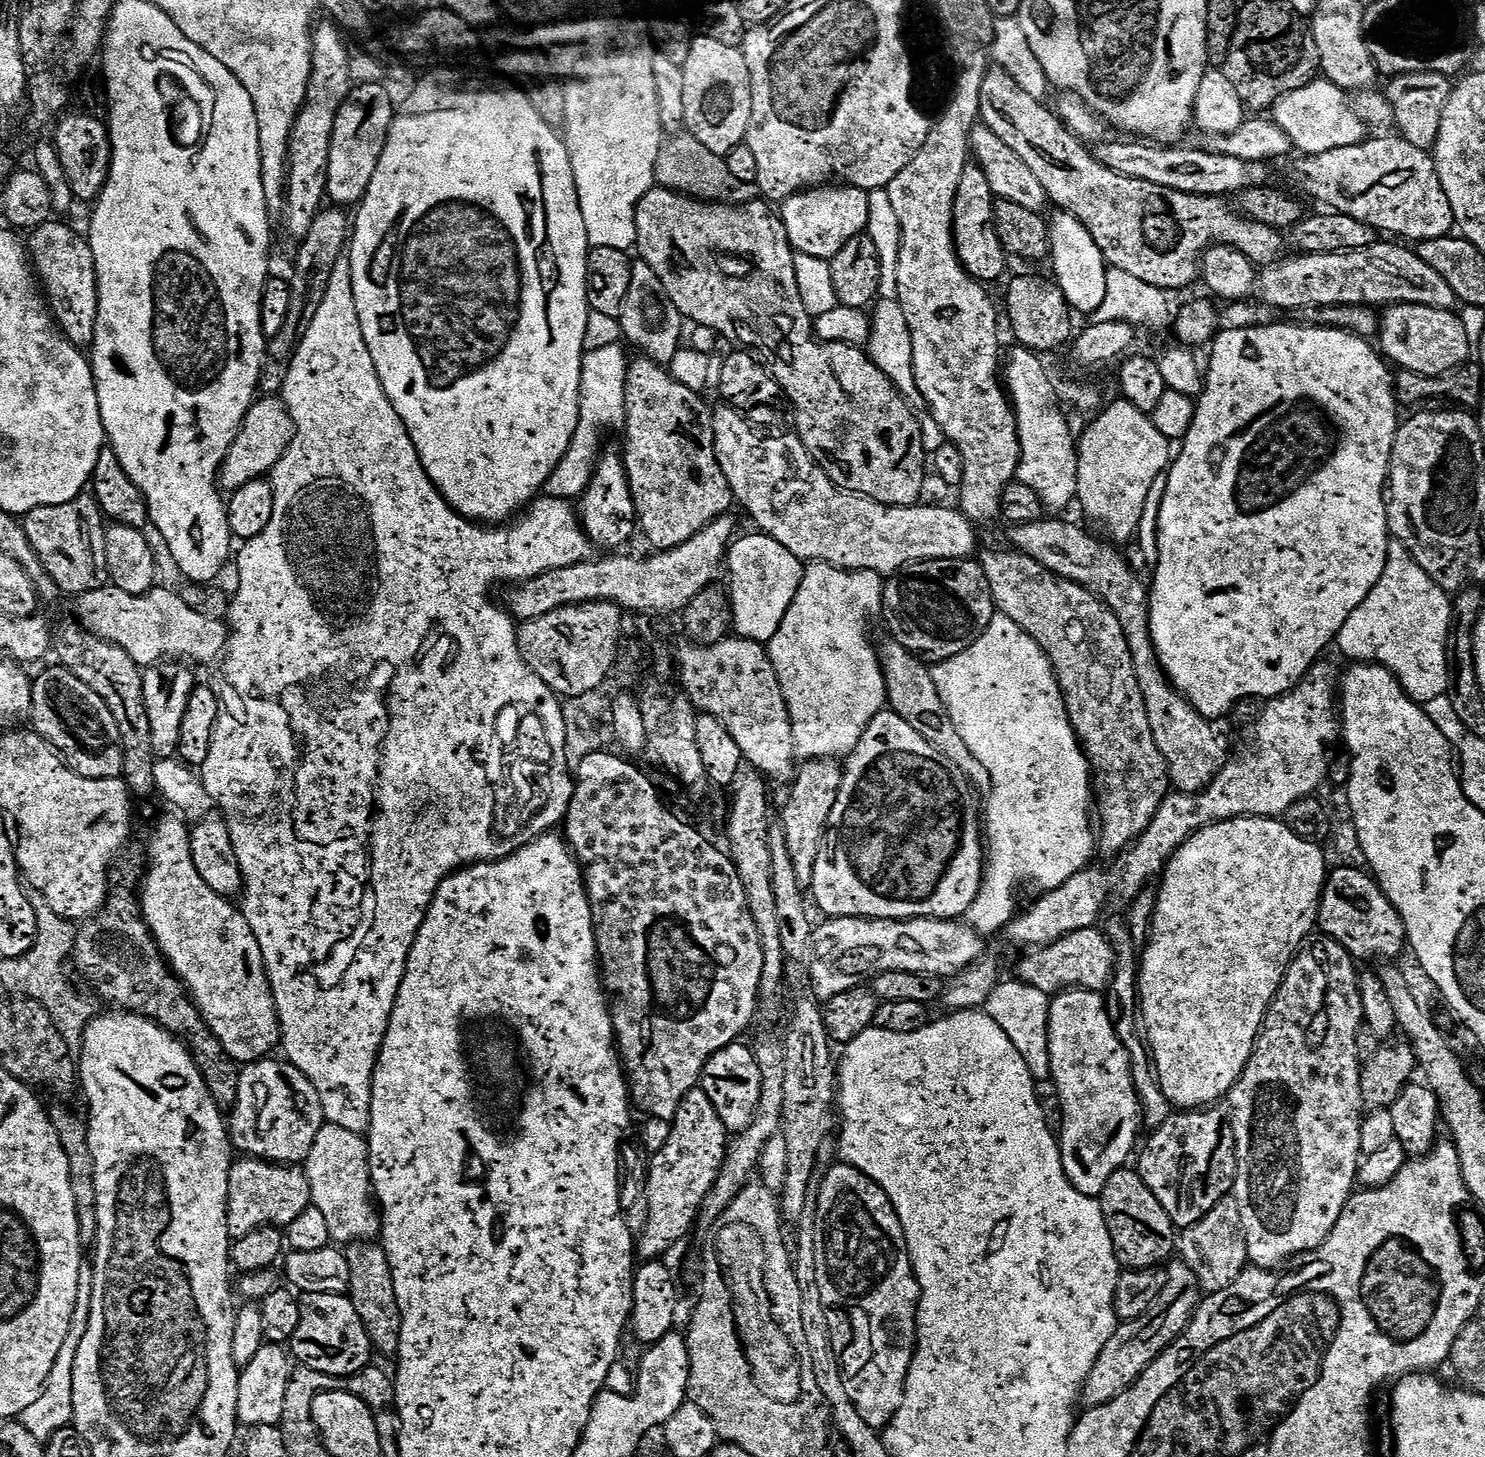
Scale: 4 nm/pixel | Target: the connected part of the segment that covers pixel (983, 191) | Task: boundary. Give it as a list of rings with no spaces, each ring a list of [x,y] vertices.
[[[969,162],[966,170],[962,170],[962,182],[958,186],[954,206],[956,253],[964,269],[985,286],[992,286],[995,280],[1002,279],[1010,263],[1010,257],[998,238],[994,222],[996,201],[997,197],[992,195],[990,181],[986,179],[984,171],[980,169],[979,164]]]

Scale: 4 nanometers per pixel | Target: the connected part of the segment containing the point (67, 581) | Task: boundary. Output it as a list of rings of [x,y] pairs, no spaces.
[[[91,494],[75,496],[70,502],[58,506],[42,506],[36,508],[22,520],[26,536],[29,538],[30,546],[37,552],[42,566],[48,572],[50,578],[57,583],[61,593],[79,594],[98,590],[109,583],[108,567],[106,566],[106,517],[96,504],[96,497]]]

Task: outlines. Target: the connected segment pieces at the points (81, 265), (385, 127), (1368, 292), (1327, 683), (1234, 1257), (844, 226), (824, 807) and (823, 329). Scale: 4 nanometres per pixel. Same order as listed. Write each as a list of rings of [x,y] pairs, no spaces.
[[[49,222],[41,228],[31,229],[26,247],[30,253],[32,267],[42,285],[42,291],[60,325],[61,332],[71,344],[84,350],[91,345],[96,334],[98,318],[98,290],[96,289],[96,267],[94,250],[87,239],[80,236],[68,224]]]
[[[356,84],[349,91],[342,110],[338,110],[330,142],[326,196],[333,205],[342,209],[351,209],[351,204],[356,206],[363,201],[374,178],[374,170],[378,170],[382,150],[398,111],[397,105],[392,105],[392,96],[386,89],[384,84]]]
[[[1377,242],[1371,244],[1369,248],[1363,248],[1360,252],[1335,252],[1334,254],[1314,254],[1313,256],[1307,254],[1296,254],[1293,255],[1293,260],[1288,260],[1289,258],[1281,259],[1277,263],[1267,265],[1267,267],[1259,273],[1259,295],[1264,295],[1264,300],[1270,307],[1289,308],[1289,310],[1295,310],[1298,308],[1321,308],[1322,306],[1334,306],[1335,304],[1371,304],[1373,306],[1387,306],[1389,304],[1421,304],[1422,306],[1430,306],[1431,308],[1451,309],[1457,307],[1458,301],[1454,294],[1454,290],[1450,290],[1450,286],[1446,282],[1446,278],[1442,278],[1442,274],[1437,274],[1431,266],[1426,266],[1426,262],[1422,262],[1422,258],[1418,258],[1411,247],[1405,246],[1400,242],[1388,243],[1392,244]]]
[[[1324,663],[1313,664],[1309,672],[1285,696],[1269,699],[1265,703],[1268,705],[1261,710],[1260,717],[1252,728],[1252,752],[1256,756],[1246,757],[1237,766],[1236,772],[1229,771],[1223,777],[1224,792],[1205,790],[1199,794],[1185,794],[1173,791],[1162,802],[1148,829],[1136,839],[1128,851],[1115,857],[1104,873],[1100,873],[1096,866],[1089,866],[1074,874],[1074,878],[1070,878],[1054,891],[1043,893],[1039,897],[1041,900],[1029,912],[1021,911],[1013,918],[1002,933],[1003,939],[1008,939],[1016,948],[1035,950],[1050,946],[1068,934],[1095,928],[1101,923],[1100,911],[1107,906],[1111,896],[1117,896],[1123,902],[1131,902],[1142,889],[1149,887],[1163,873],[1165,864],[1179,850],[1180,845],[1190,839],[1192,833],[1208,828],[1211,824],[1221,824],[1223,820],[1236,820],[1239,816],[1280,818],[1299,800],[1315,797],[1319,793],[1316,791],[1319,790],[1320,783],[1328,776],[1328,767],[1332,764],[1332,747],[1336,743],[1339,745],[1342,740],[1342,717],[1338,707],[1338,685],[1342,676],[1340,672],[1336,673],[1334,665]]]
[[[1229,1194],[1194,1226],[1183,1229],[1178,1236],[1178,1256],[1198,1278],[1205,1293],[1221,1292],[1235,1282],[1249,1267],[1248,1247],[1242,1230],[1242,1210],[1238,1210],[1235,1195]]]
[[[848,185],[821,186],[800,192],[786,200],[781,208],[780,217],[793,251],[827,261],[831,261],[848,242],[861,235],[869,222],[868,193]]]
[[[835,759],[807,761],[794,777],[794,783],[791,785],[792,793],[789,794],[788,805],[784,808],[782,827],[785,832],[786,846],[789,848],[790,858],[793,859],[798,882],[803,886],[811,885],[814,862],[818,862],[828,819],[834,810],[838,790],[844,781],[844,768],[836,764],[839,763]]]
[[[881,299],[875,305],[875,308],[876,313],[872,316],[872,330],[866,316],[867,313],[864,313],[861,309],[839,304],[829,313],[815,317],[813,332],[821,343],[848,344],[856,347],[866,345],[866,351],[878,366],[878,370],[882,370],[886,374],[886,378],[890,378],[894,382],[894,386],[898,386],[907,400],[919,401],[921,395],[914,374],[914,350],[910,338],[910,326],[906,326],[906,314],[902,314],[900,301],[899,299]]]

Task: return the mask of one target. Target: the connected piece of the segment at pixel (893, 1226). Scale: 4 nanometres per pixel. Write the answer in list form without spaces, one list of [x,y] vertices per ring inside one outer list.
[[[836,1162],[825,1174],[820,1184],[820,1197],[814,1200],[814,1215],[818,1221],[818,1290],[822,1294],[822,1306],[830,1327],[831,1345],[840,1356],[846,1394],[850,1394],[850,1402],[858,1406],[858,1414],[862,1414],[866,1426],[883,1430],[904,1405],[904,1387],[912,1356],[916,1353],[916,1312],[920,1309],[921,1290],[906,1246],[904,1227],[888,1195],[866,1178],[866,1174],[843,1162]]]

